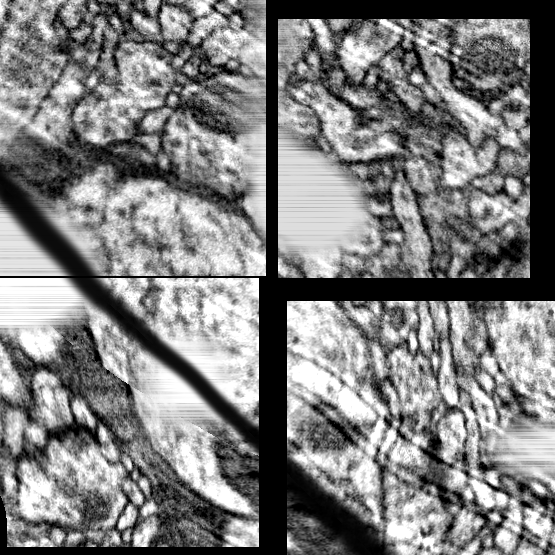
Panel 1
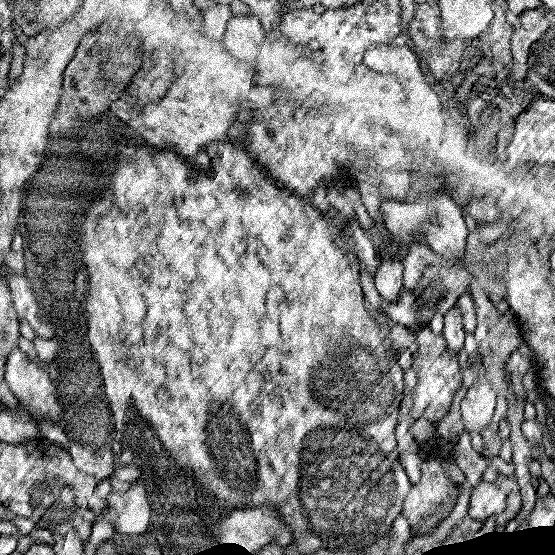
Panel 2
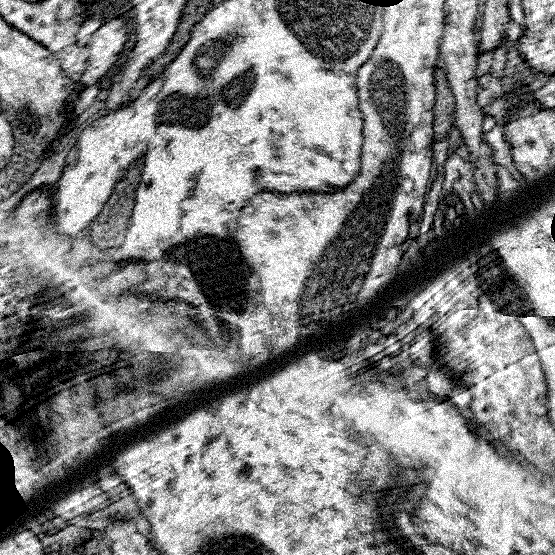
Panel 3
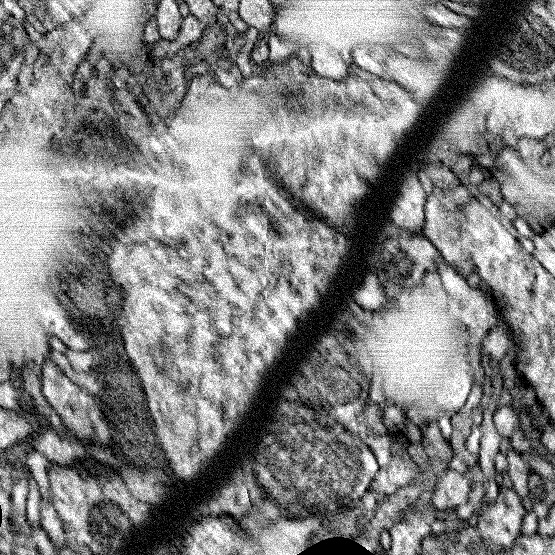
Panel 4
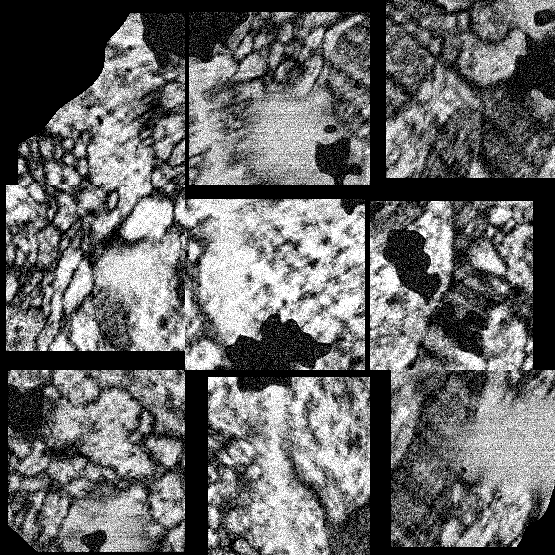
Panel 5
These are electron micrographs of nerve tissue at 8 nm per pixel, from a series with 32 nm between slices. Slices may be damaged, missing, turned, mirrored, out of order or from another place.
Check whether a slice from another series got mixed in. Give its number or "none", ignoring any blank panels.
3

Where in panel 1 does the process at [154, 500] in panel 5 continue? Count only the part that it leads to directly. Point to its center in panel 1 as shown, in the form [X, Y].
[175, 22]

